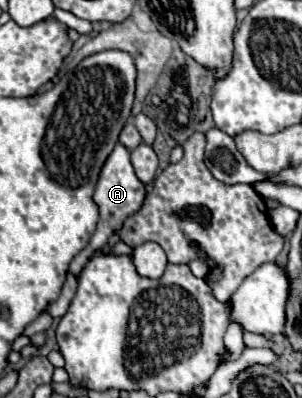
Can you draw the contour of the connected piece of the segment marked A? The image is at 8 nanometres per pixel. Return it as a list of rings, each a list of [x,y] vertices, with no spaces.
[[[117,144],[115,150],[113,150],[113,154],[107,158],[107,162],[105,162],[105,166],[103,166],[103,170],[101,170],[101,174],[99,174],[99,182],[97,182],[97,188],[95,188],[95,194],[93,194],[93,200],[95,200],[95,204],[99,206],[99,212],[101,212],[101,220],[99,220],[97,230],[95,230],[91,242],[87,244],[87,248],[81,250],[81,252],[73,258],[73,262],[71,262],[71,266],[69,266],[69,272],[71,272],[73,276],[79,276],[81,268],[85,266],[85,262],[89,260],[89,256],[91,256],[95,250],[103,248],[113,232],[119,232],[121,222],[123,222],[129,214],[133,214],[133,212],[137,212],[137,210],[141,208],[143,198],[145,198],[145,186],[143,186],[143,184],[139,182],[139,178],[135,176],[135,170],[133,170],[133,166],[131,166],[131,152],[129,152],[125,146]]]

